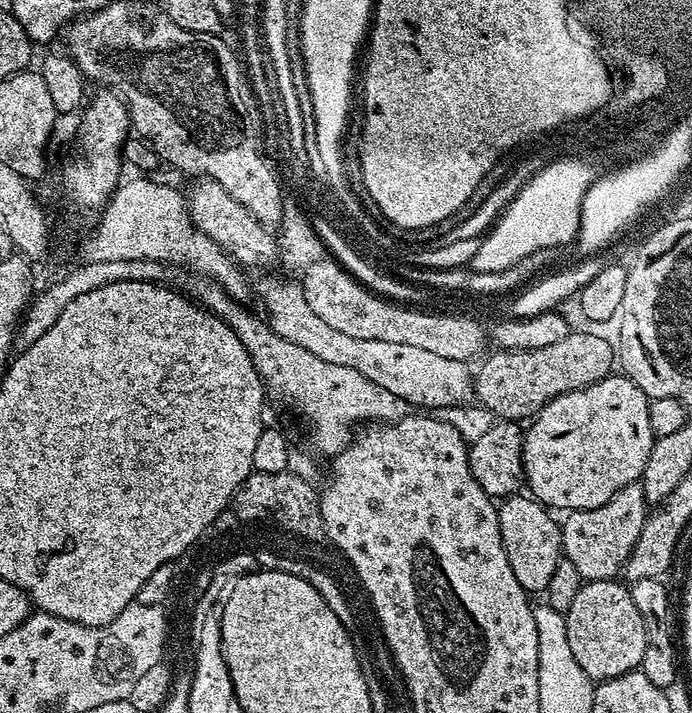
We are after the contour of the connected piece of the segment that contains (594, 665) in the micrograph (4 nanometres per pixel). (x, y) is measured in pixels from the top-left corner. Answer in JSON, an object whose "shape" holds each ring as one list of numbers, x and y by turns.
{"shape":[[619,579,589,580,581,583,577,597,574,598,574,602,570,602,564,621,566,638,570,638,570,651,574,653,578,666,582,666,582,670,586,670,586,674,594,682,613,680,622,674,639,669,646,654,648,631,642,614,638,614,638,606,634,606,631,591]]}

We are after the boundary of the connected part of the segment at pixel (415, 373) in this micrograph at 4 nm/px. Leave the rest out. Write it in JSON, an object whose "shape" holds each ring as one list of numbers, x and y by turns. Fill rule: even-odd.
{"shape":[[264,276,254,284,254,292,264,303,263,311,270,327,286,342,310,350,322,362,334,362,338,366,350,366,370,378,370,382,398,394,408,405,421,404,424,410,458,408,465,403,464,396,471,397,474,392,474,376,469,365,454,358,441,358,430,354,430,350,421,350,419,346,402,346,402,342,378,342,366,338,350,338,342,330,333,330,327,322,322,322,304,297,303,283,294,284,290,280,279,280,276,276],[469,368,469,372,468,372]]}

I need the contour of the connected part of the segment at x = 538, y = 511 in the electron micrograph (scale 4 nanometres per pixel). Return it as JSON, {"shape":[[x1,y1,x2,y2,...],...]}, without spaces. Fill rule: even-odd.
{"shape":[[528,494,507,497,499,505,498,511,502,546,506,550,506,558,510,558,510,570,514,570,514,578,518,578,525,592,543,593,550,578,554,578,554,570,562,558,564,533,561,525,545,505]]}

